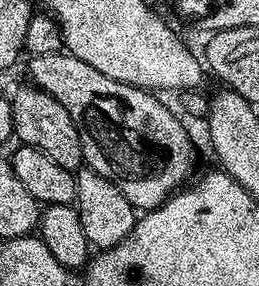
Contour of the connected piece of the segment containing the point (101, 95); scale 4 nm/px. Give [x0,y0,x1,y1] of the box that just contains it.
[28,51,197,209]

